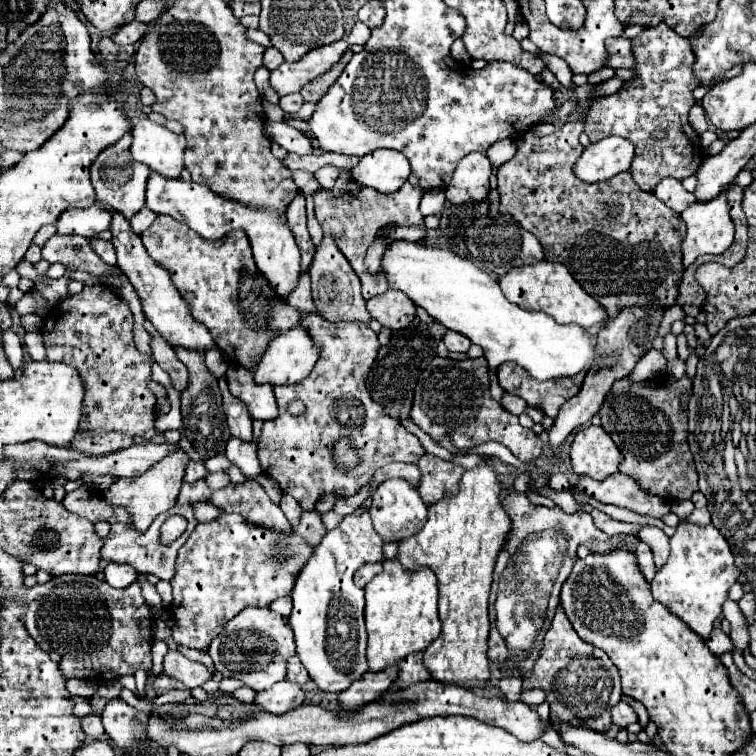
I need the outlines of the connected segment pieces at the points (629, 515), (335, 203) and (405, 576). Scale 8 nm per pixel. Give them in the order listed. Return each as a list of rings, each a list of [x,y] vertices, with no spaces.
[[[576,491],[575,492],[575,499],[578,502],[584,502],[590,504],[593,508],[599,509],[600,511],[604,512],[605,514],[609,515],[612,519],[621,521],[621,522],[627,522],[627,523],[633,523],[638,525],[653,525],[655,527],[661,528],[664,533],[671,537],[675,531],[675,527],[669,527],[665,525],[662,520],[660,519],[654,519],[649,516],[642,516],[635,512],[632,512],[628,509],[617,507],[615,505],[610,504],[603,504],[601,502],[596,501],[593,498],[590,498],[586,496],[585,494]]]
[[[341,169],[341,177],[335,181],[337,191],[333,189],[319,189],[313,193],[315,199],[315,215],[319,219],[319,223],[325,223],[325,229],[329,229],[339,245],[339,249],[343,251],[343,255],[347,257],[347,261],[351,263],[353,271],[357,273],[357,277],[361,279],[363,285],[363,299],[371,299],[377,293],[385,293],[389,289],[387,277],[383,273],[383,269],[379,273],[369,273],[365,269],[365,253],[369,249],[369,245],[379,237],[379,231],[383,231],[385,227],[419,227],[425,229],[425,217],[419,211],[419,201],[423,197],[423,189],[415,187],[411,183],[405,183],[399,191],[391,193],[391,195],[383,195],[375,189],[367,189],[363,185],[357,185],[353,191],[343,191],[341,193],[341,183],[355,183],[349,171]]]
[[[385,559],[383,571],[365,587],[365,625],[369,633],[367,661],[371,671],[401,661],[405,655],[425,651],[441,633],[437,617],[437,579],[431,569],[407,571],[397,559]]]

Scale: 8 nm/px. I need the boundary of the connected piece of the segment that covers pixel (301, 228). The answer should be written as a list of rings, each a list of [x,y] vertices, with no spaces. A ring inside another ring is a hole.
[[[299,193],[287,207],[287,223],[291,227],[291,233],[301,249],[301,269],[307,271],[311,261],[313,261],[313,255],[315,255],[315,245],[309,237],[309,231],[307,231],[307,219],[305,219],[305,197],[303,193]]]

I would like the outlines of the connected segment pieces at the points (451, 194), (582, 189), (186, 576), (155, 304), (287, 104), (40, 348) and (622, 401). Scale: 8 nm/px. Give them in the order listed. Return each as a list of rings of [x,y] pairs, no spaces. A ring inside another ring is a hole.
[[[469,153],[459,163],[451,177],[449,187],[445,189],[447,201],[465,203],[465,201],[483,201],[489,193],[491,163],[485,153]]]
[[[581,121],[561,125],[553,135],[535,137],[531,131],[517,139],[517,153],[511,161],[499,167],[499,213],[509,213],[515,217],[527,231],[531,231],[543,245],[547,261],[561,261],[569,273],[581,283],[581,287],[593,295],[613,317],[617,309],[625,305],[649,305],[657,297],[661,305],[675,305],[677,287],[683,275],[681,265],[681,241],[685,237],[685,223],[679,213],[661,203],[655,193],[645,193],[637,189],[629,171],[617,173],[609,181],[585,183],[573,173],[577,157],[583,153],[579,135],[583,131]],[[619,207],[621,211],[613,215],[609,209]]]
[[[221,513],[217,519],[209,523],[197,523],[195,531],[189,535],[185,545],[179,549],[177,565],[175,565],[175,577],[171,579],[173,585],[173,603],[171,603],[171,617],[175,625],[171,627],[173,639],[179,645],[191,647],[191,649],[205,649],[217,633],[223,629],[223,625],[233,619],[243,607],[269,607],[275,599],[285,597],[293,585],[295,575],[305,565],[305,561],[311,557],[313,547],[309,547],[303,539],[295,537],[293,533],[283,535],[273,529],[261,529],[253,527],[239,515],[227,515]]]
[[[111,211],[111,215],[113,215],[113,223],[111,223],[109,229],[113,233],[111,243],[117,251],[117,267],[129,277],[129,281],[137,289],[137,293],[141,297],[141,303],[143,303],[145,317],[153,323],[153,327],[159,331],[159,335],[163,339],[167,339],[175,349],[181,347],[181,349],[189,349],[189,351],[205,355],[211,347],[215,347],[215,341],[213,341],[211,333],[201,323],[193,321],[191,311],[189,311],[187,303],[183,301],[183,297],[179,297],[175,285],[171,283],[169,273],[147,255],[147,251],[141,243],[141,237],[131,231],[129,221],[125,217],[121,217],[119,213]]]
[[[301,93],[285,95],[285,97],[281,97],[279,105],[281,105],[281,109],[283,109],[285,113],[289,113],[289,115],[295,115],[295,113],[301,109],[301,105],[303,105],[303,97],[301,97]]]
[[[27,333],[23,343],[25,343],[25,349],[27,349],[27,353],[33,361],[45,359],[45,345],[43,345],[43,339],[41,339],[41,333]]]
[[[685,375],[681,381],[665,377],[663,387],[647,387],[643,383],[631,383],[629,379],[617,381],[607,393],[599,417],[603,429],[611,435],[619,451],[623,453],[623,463],[619,471],[637,479],[639,485],[665,501],[691,499],[697,487],[697,471],[687,445],[687,413],[681,409],[679,395],[683,391],[691,393],[691,379]]]

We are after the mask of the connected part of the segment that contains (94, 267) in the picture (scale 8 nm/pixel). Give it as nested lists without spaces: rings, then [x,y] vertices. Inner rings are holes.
[[[53,235],[41,249],[43,259],[49,263],[63,263],[73,271],[87,271],[93,275],[105,275],[107,265],[89,247],[89,241],[77,235]]]

